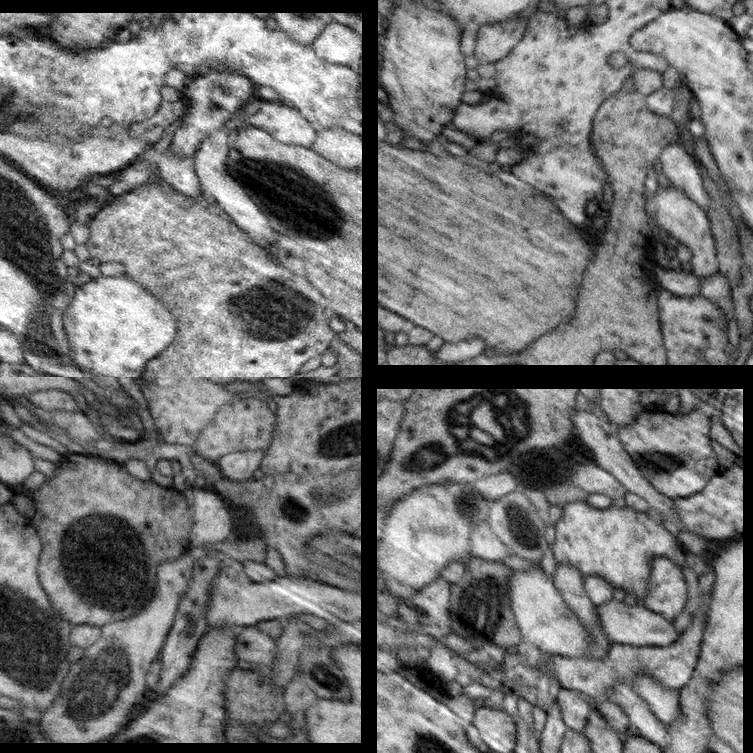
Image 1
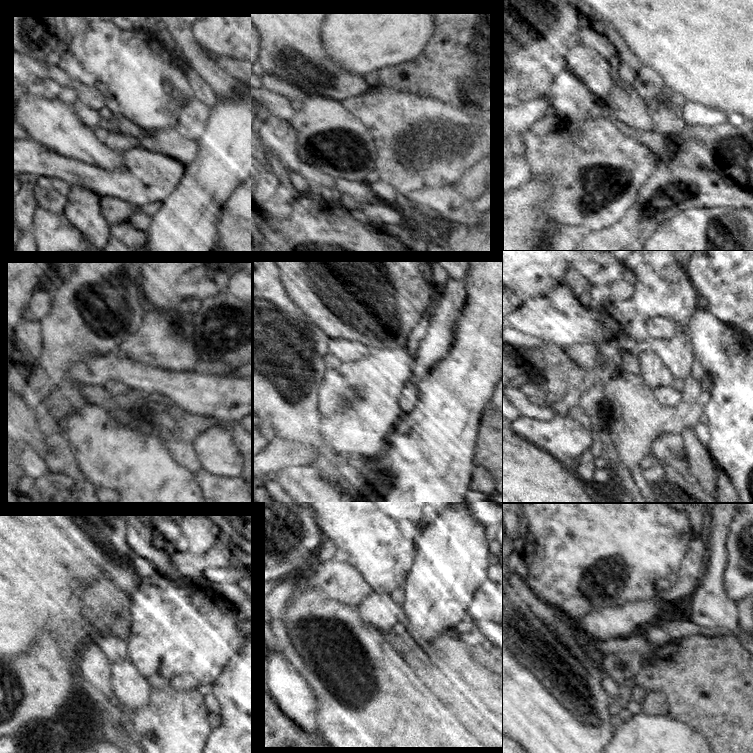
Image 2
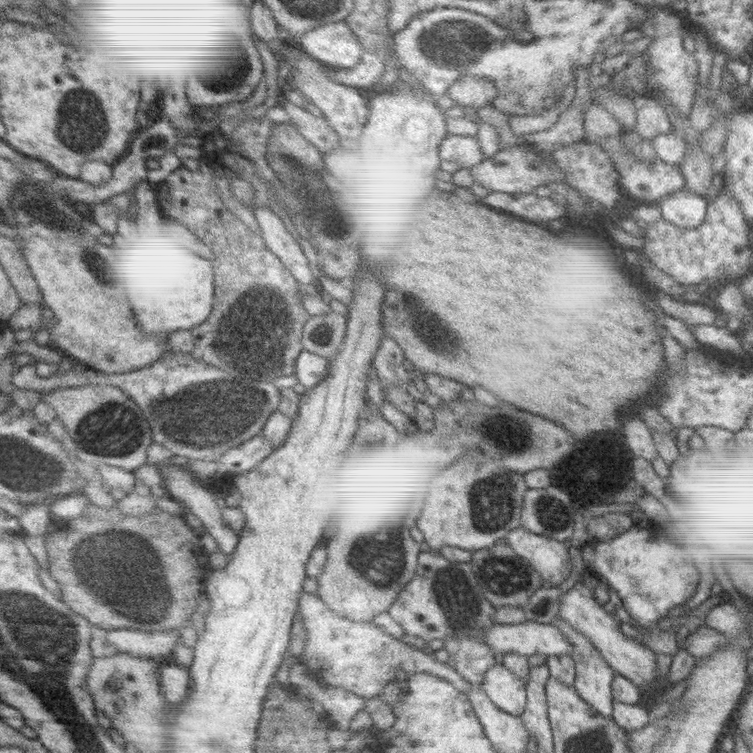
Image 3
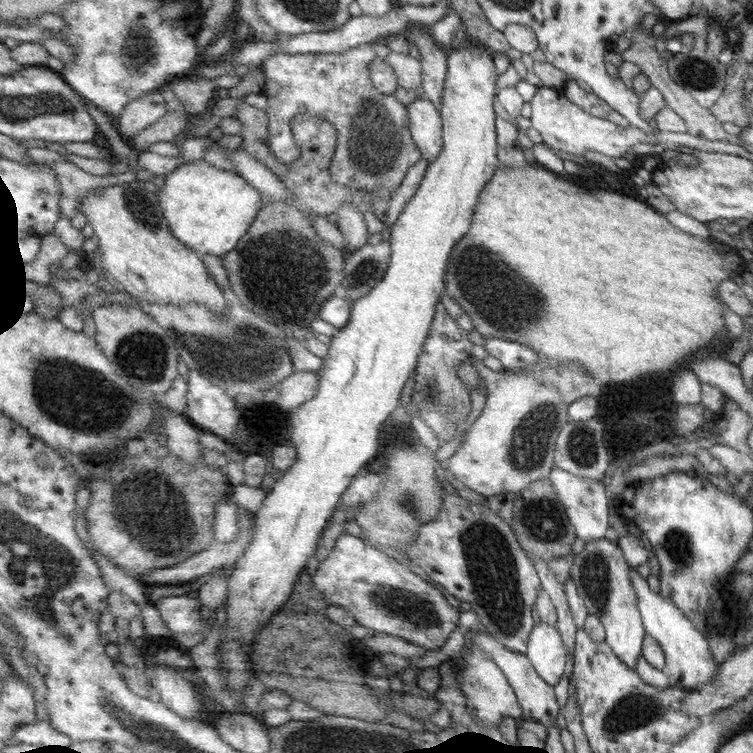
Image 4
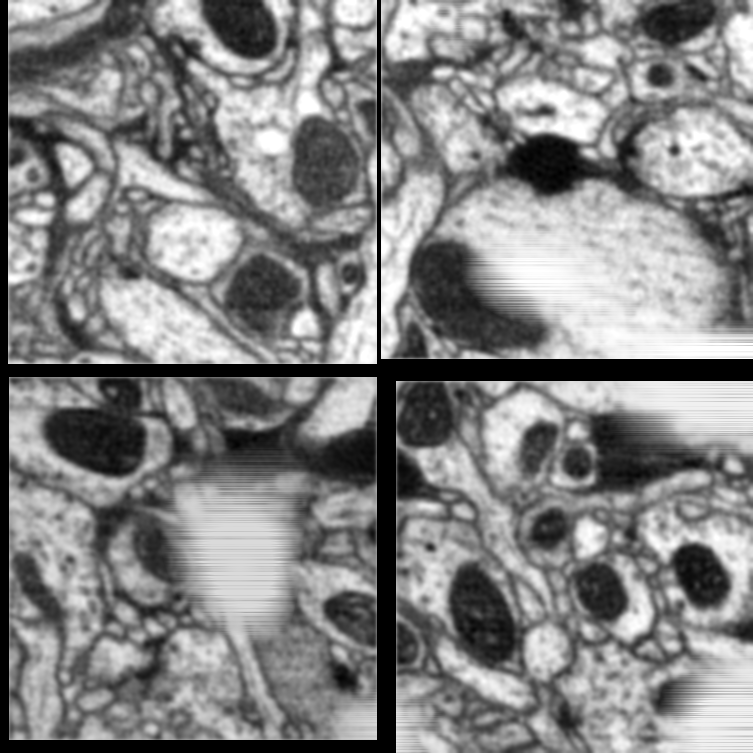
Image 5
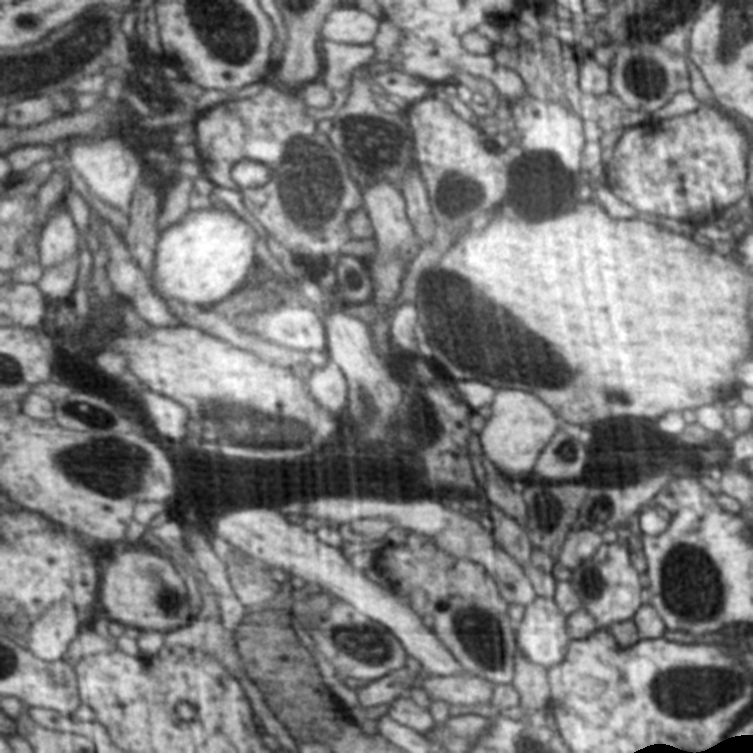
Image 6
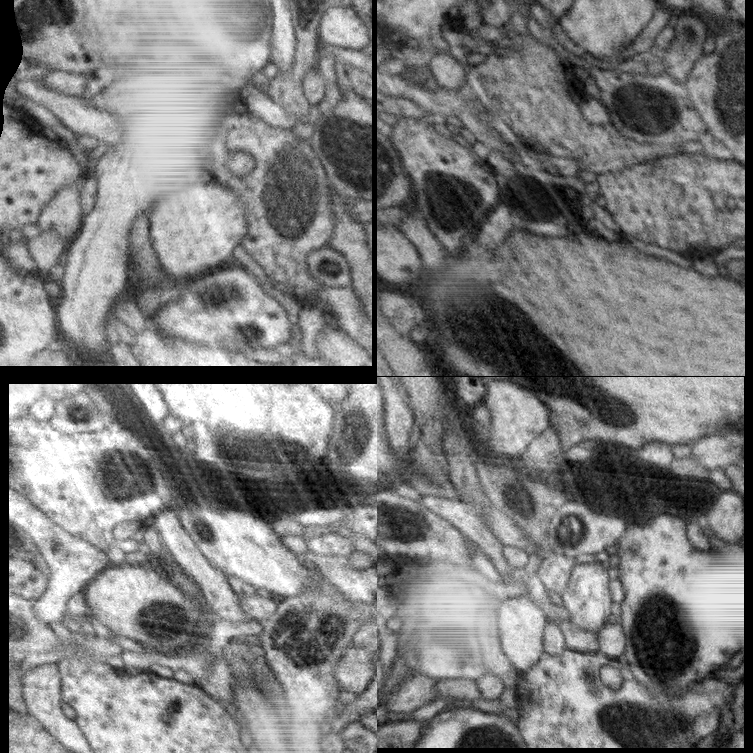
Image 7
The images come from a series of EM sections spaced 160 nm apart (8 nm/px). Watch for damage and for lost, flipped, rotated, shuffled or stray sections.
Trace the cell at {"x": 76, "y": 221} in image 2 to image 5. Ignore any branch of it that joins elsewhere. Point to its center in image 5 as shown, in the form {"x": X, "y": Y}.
{"x": 611, "y": 589}

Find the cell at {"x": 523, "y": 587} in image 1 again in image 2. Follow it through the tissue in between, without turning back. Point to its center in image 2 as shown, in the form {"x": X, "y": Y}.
{"x": 54, "y": 123}

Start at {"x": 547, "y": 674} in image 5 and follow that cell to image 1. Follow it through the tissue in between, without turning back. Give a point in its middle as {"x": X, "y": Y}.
{"x": 497, "y": 729}

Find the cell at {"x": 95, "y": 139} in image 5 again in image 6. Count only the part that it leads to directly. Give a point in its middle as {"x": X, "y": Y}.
{"x": 126, "y": 276}

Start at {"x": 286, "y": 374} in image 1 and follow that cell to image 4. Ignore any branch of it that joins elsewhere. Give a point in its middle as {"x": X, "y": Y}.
{"x": 282, "y": 271}

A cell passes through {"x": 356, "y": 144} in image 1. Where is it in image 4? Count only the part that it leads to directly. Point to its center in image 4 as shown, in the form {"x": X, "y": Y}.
{"x": 427, "y": 129}

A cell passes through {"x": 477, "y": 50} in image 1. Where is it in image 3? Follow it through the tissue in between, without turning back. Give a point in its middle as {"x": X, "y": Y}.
{"x": 471, "y": 92}

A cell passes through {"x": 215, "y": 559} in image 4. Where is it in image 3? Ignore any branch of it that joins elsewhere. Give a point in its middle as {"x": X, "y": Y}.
{"x": 134, "y": 643}

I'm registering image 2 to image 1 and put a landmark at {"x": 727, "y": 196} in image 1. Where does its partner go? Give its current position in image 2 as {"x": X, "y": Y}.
{"x": 723, "y": 485}

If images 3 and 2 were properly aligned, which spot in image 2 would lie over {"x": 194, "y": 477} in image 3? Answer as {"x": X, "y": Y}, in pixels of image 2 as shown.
{"x": 411, "y": 211}

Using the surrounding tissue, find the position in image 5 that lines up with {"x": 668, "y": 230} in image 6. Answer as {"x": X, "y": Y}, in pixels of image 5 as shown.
{"x": 679, "y": 209}

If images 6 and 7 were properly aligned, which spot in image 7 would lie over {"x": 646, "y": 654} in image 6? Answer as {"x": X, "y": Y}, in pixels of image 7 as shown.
{"x": 608, "y": 681}

